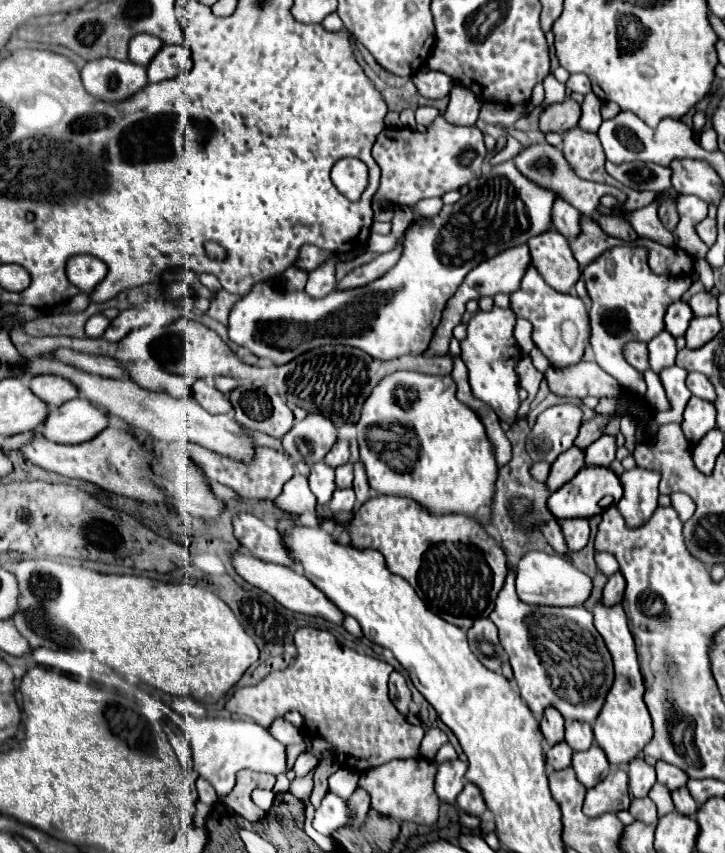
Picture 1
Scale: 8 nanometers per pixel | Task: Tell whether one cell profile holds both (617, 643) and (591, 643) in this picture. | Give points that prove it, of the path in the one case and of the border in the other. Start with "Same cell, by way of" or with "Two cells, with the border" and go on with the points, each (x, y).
Two cells, with the border (593, 612), (594, 627), (597, 629), (597, 632), (602, 636), (602, 639), (604, 640), (606, 647)

